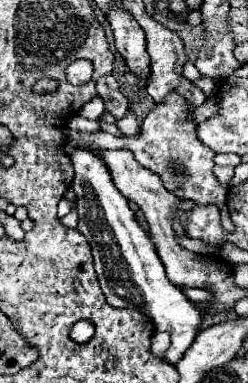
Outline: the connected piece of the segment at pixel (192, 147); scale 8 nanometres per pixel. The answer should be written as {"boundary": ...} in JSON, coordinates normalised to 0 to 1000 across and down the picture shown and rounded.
{"boundary":[[[685,245],[685,256],[669,256],[653,272],[629,272],[629,282],[597,298],[597,308],[573,324],[573,339],[556,355],[532,360],[468,360],[435,345],[395,345],[395,350],[331,350],[315,339],[298,339],[298,360],[290,360],[290,339],[266,334],[258,345],[274,350],[274,376],[282,381],[363,381],[379,392],[444,392],[444,386],[516,386],[532,402],[548,402],[556,423],[597,439],[605,449],[637,454],[661,491],[677,501],[694,501],[710,517],[742,517],[742,522],[774,522],[790,533],[903,533],[911,522],[911,496],[879,486],[879,470],[855,449],[863,439],[863,397],[839,381],[815,381],[815,371],[798,371],[790,360],[790,319],[782,308],[758,303],[774,282],[758,277],[758,266],[710,245]]]}

